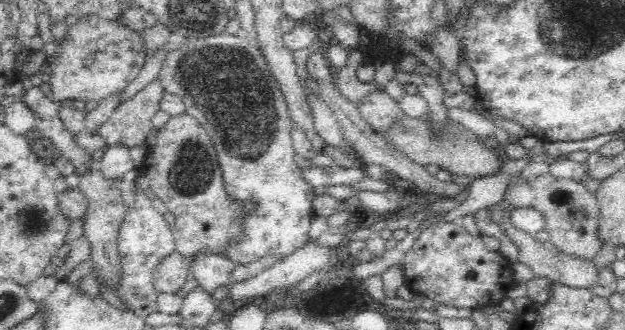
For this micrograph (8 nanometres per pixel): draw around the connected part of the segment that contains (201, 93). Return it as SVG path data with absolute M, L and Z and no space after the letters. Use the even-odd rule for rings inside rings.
M208 33L195 36L183 47L168 51L158 79L165 92L183 100L184 114L194 117L211 136L228 196L236 202L255 202L255 209L242 223L244 238L240 242L228 242L230 246L226 248L226 257L236 265L246 265L265 257L288 257L309 243L310 217L314 212L313 186L304 180L301 168L294 161L291 135L293 120L262 51L252 46L242 34Z

